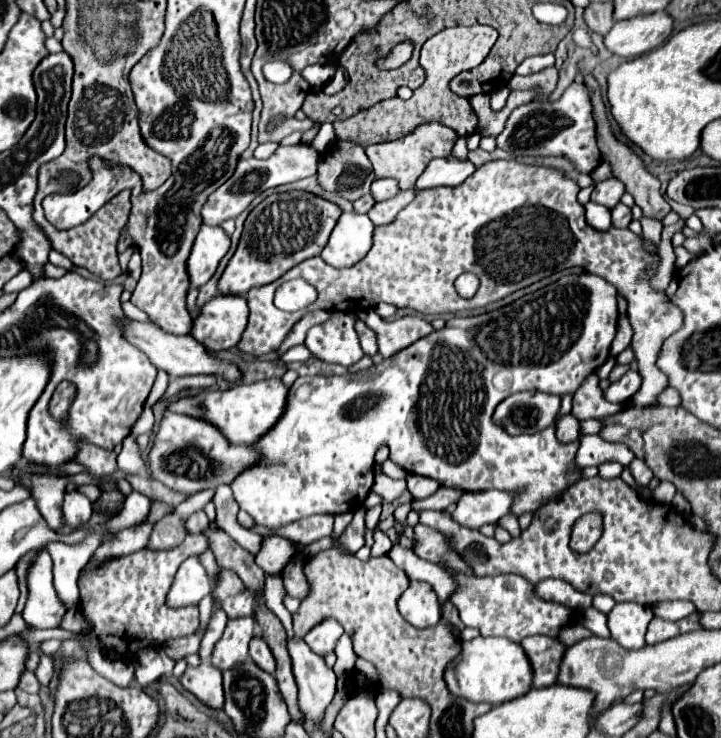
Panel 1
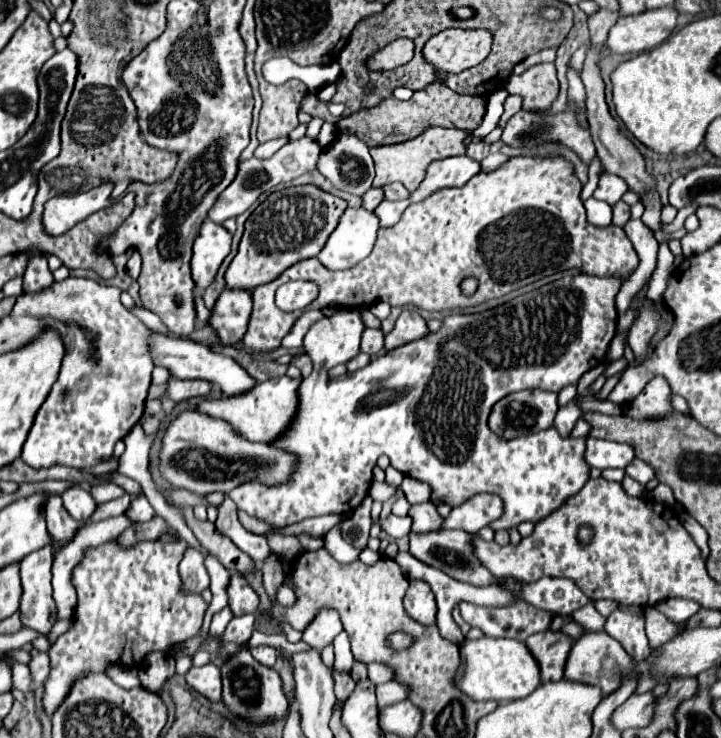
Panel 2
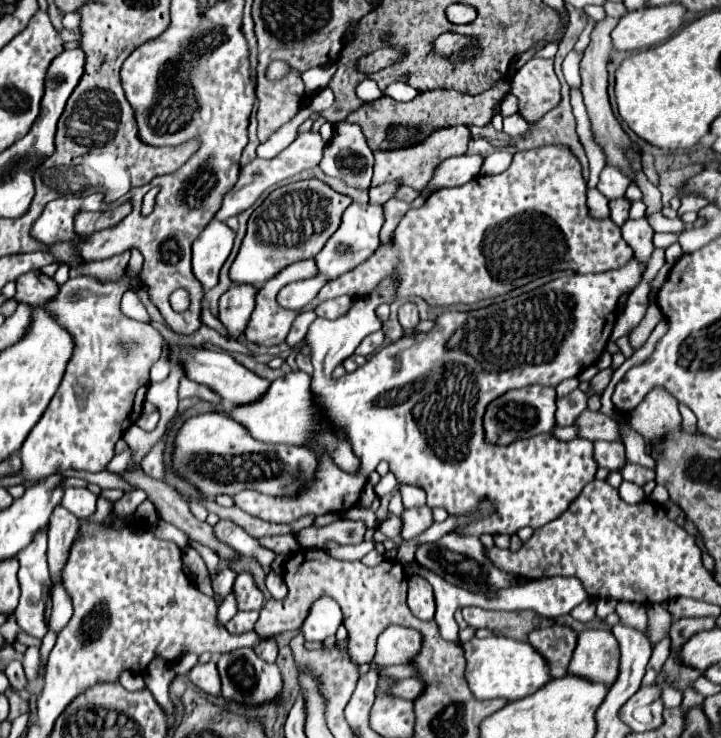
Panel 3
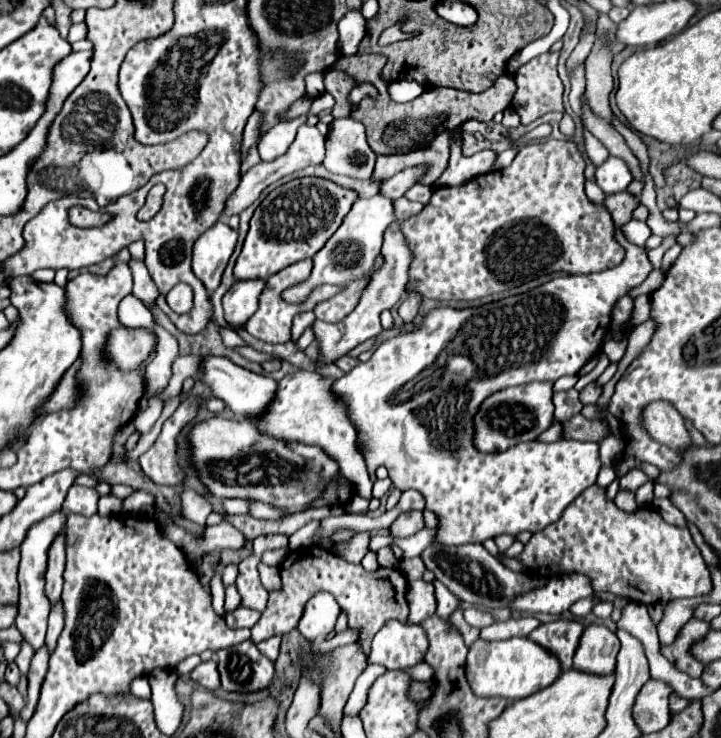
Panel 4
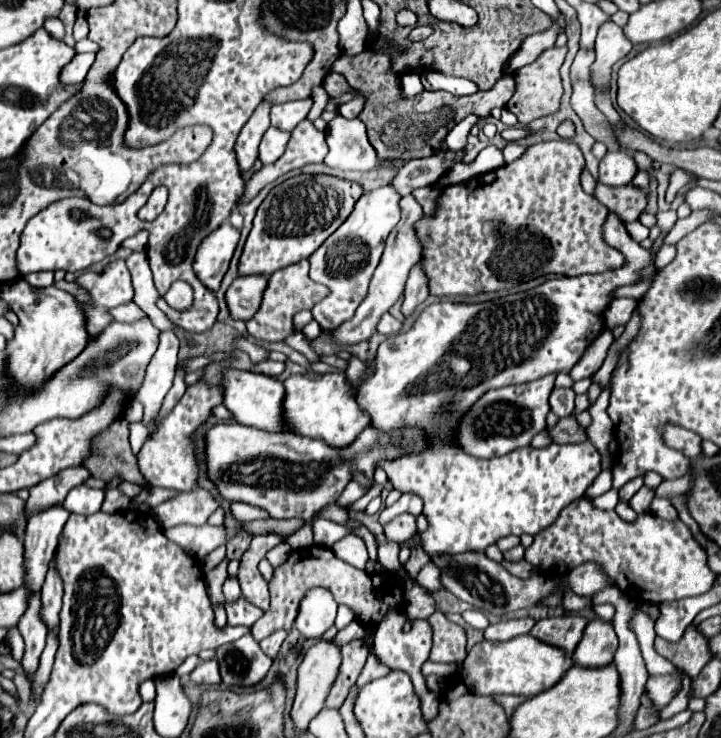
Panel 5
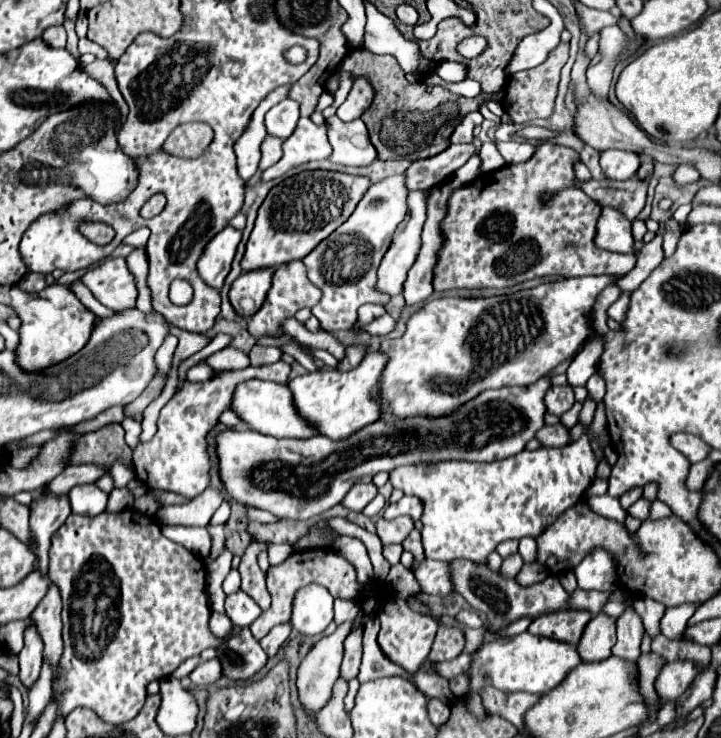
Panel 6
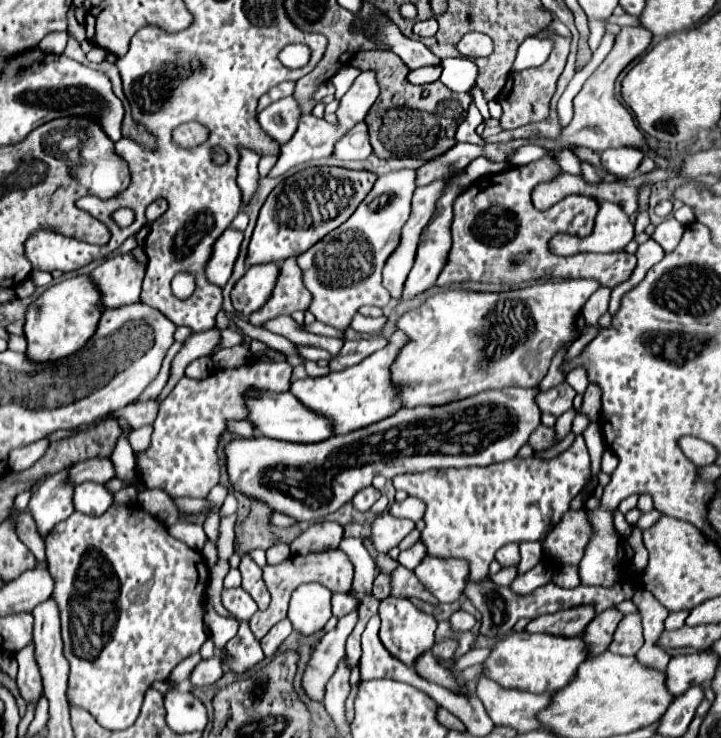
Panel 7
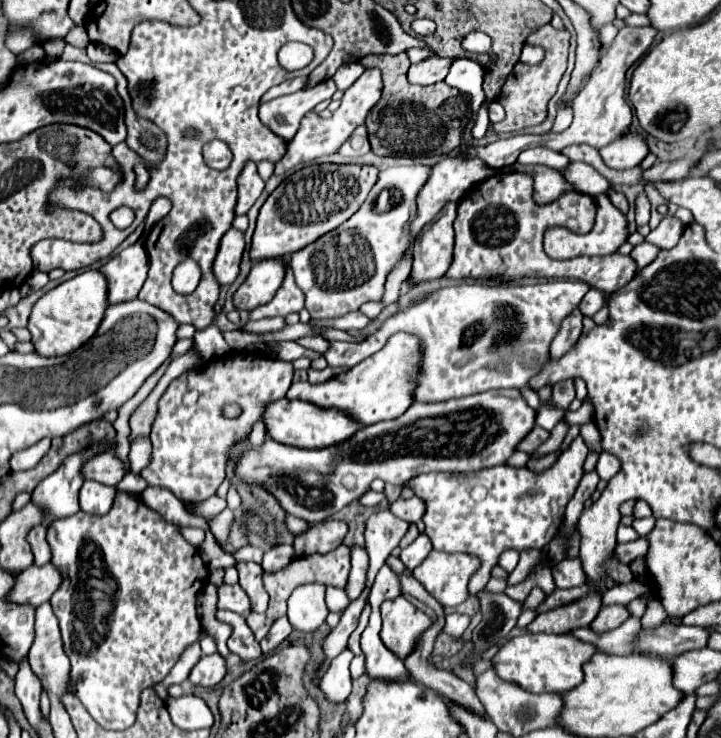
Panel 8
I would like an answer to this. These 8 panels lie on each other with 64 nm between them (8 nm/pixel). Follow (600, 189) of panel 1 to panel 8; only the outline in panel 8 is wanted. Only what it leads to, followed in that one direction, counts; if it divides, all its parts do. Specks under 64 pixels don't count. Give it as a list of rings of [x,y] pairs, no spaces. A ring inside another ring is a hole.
[[[630,132],[628,136],[622,136],[620,140],[600,148],[600,156],[604,164],[614,170],[636,168],[644,160],[646,154],[648,154],[648,146],[644,138],[636,132]]]

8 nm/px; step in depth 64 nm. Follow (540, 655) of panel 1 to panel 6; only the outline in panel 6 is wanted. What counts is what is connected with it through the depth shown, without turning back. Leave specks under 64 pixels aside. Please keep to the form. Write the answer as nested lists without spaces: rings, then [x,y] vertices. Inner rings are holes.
[[[564,610],[564,612],[544,614],[530,624],[528,632],[536,636],[560,640],[566,644],[578,644],[590,618],[592,618],[590,612],[584,610]]]

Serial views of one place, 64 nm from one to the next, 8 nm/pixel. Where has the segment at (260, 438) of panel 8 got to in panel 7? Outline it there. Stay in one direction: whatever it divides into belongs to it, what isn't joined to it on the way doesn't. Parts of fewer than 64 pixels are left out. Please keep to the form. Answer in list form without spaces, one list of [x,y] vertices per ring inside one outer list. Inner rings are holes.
[[[230,420],[227,422],[228,430],[239,436],[251,438],[256,436],[254,426],[247,420]]]

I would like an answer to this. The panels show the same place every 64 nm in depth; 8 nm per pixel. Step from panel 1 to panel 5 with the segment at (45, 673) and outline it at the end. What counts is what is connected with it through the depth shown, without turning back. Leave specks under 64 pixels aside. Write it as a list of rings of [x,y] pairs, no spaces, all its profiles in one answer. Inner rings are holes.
[[[12,628],[8,640],[10,640],[10,644],[12,644],[12,658],[14,658],[18,664],[22,664],[22,658],[24,658],[24,640],[22,640],[20,632],[18,632],[16,628]]]

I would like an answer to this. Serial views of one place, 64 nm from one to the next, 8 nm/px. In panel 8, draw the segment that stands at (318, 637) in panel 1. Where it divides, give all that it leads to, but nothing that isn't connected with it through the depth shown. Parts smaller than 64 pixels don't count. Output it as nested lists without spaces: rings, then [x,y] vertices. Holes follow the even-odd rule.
[[[324,584],[298,586],[288,600],[288,620],[294,630],[316,632],[324,624],[328,614],[330,610],[326,606]]]

